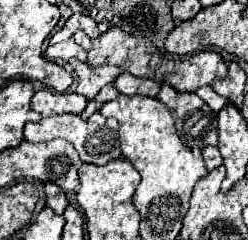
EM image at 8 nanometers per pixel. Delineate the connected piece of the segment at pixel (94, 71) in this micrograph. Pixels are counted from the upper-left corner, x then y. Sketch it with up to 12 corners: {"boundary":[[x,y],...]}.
{"boundary":[[68,60],[78,76],[76,92],[92,100],[122,68]]}

